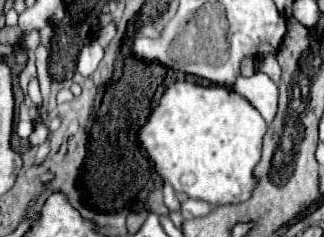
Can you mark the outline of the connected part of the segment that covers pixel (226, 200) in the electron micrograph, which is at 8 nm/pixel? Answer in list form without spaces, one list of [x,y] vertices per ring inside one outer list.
[[[184,80],[164,91],[158,107],[152,109],[146,125],[140,129],[138,139],[156,173],[170,181],[178,193],[220,207],[242,203],[252,195],[258,183],[254,167],[260,161],[266,129],[268,125],[262,115],[230,87]]]

